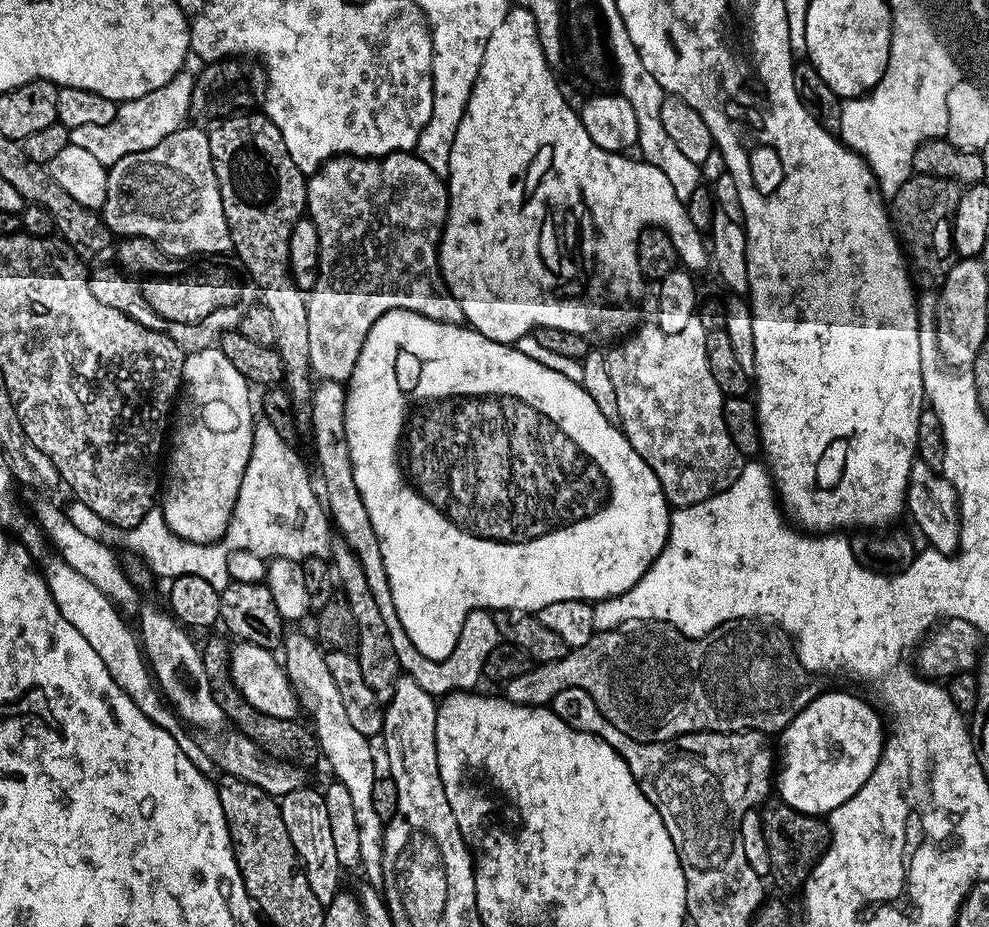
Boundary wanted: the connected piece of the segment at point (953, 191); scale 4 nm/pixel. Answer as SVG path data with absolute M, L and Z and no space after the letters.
M914 174L904 183L902 190L891 197L890 215L917 289L939 289L957 259L952 247L952 223L961 191L961 185L954 180Z

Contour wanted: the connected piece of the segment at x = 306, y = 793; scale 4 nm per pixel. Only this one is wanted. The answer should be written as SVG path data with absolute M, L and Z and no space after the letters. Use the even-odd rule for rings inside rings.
M305 786L298 790L290 790L290 794L279 797L282 822L286 822L286 834L290 834L290 842L299 856L306 882L310 882L310 890L314 890L318 902L328 905L341 891L340 874L342 867L338 862L337 851L334 850L333 835L330 834L329 815L326 812L324 792L319 788Z

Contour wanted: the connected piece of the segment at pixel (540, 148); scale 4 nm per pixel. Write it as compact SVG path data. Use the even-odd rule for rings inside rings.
M509 7L506 18L498 22L498 26L490 34L486 42L486 50L482 58L482 66L478 70L478 78L472 87L470 102L466 114L462 114L462 122L458 122L458 134L454 134L454 146L450 146L450 166L446 183L448 185L448 217L444 223L444 233L440 235L440 273L458 306L462 306L465 321L486 338L494 342L515 345L517 338L527 336L533 330L541 328L557 328L558 330L574 330L574 334L583 336L589 342L595 340L612 340L624 338L630 330L637 327L636 303L640 300L640 284L642 277L638 266L636 243L644 228L661 228L668 232L676 244L676 255L679 263L687 271L699 274L710 264L710 248L706 243L705 233L700 232L690 222L685 201L674 194L674 186L658 170L658 166L648 164L643 158L631 160L630 155L620 152L607 152L591 141L586 126L580 120L576 108L568 105L560 84L556 81L553 65L546 62L546 54L542 54L542 42L538 42L538 30L534 26L534 18L530 10Z

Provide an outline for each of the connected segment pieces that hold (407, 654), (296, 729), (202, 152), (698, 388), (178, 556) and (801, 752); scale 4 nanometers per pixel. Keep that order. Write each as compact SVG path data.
M320 380L312 394L312 442L316 446L316 464L320 467L320 476L324 479L322 496L326 501L326 511L331 523L341 528L342 539L350 546L360 559L362 570L366 574L366 582L370 582L370 590L374 594L374 602L378 602L378 610L382 610L382 618L386 618L386 626L390 626L390 638L394 638L394 650L400 659L400 667L407 675L422 686L431 696L443 698L449 692L467 692L477 687L476 683L484 676L486 658L490 658L490 650L502 643L498 634L496 617L491 611L472 612L462 622L462 634L458 634L458 642L445 660L431 660L426 654L418 654L418 646L406 638L406 630L402 630L402 622L398 622L398 614L392 605L390 582L386 574L386 566L382 562L382 550L378 534L374 534L374 526L370 526L370 514L366 514L366 502L362 502L362 494L358 492L358 482L354 480L354 466L350 460L350 446L346 442L346 398L345 385L337 380Z
M212 636L205 644L202 644L202 655L206 666L206 678L210 678L210 690L214 694L214 702L222 706L229 725L249 736L264 753L274 759L285 760L305 770L311 769L311 764L321 763L320 743L316 740L315 731L309 725L307 728L306 725L300 724L299 719L270 718L270 714L262 714L262 710L254 710L254 706L246 702L246 698L232 678L232 669L228 666L230 644L227 644L220 636Z
M185 126L179 128L174 134L170 134L166 138L162 138L162 142L158 142L158 146L150 146L150 150L142 150L134 154L126 154L126 158L122 158L118 162L114 162L108 168L108 181L106 182L106 198L104 199L104 207L102 209L102 221L112 234L120 238L139 238L141 240L151 240L156 247L167 252L170 256L177 258L191 257L191 252L200 252L196 254L228 254L232 252L232 239L230 238L230 230L226 222L226 214L222 210L222 194L218 190L218 178L214 174L214 162L210 154L210 142L208 141L209 133L203 132L200 128L191 128Z
M700 318L692 319L678 334L666 334L655 323L637 327L627 338L607 349L610 382L618 394L618 427L634 450L654 470L664 496L673 509L685 508L706 502L714 494L726 490L743 470L746 460L741 456L734 438L726 431L724 417L725 396L710 374L706 362L706 338L709 329Z
M159 507L151 508L147 512L146 518L142 518L138 522L138 526L127 529L127 531L112 527L111 524L107 524L105 520L98 518L98 514L93 512L88 512L86 518L88 519L87 531L95 540L100 540L109 546L124 544L128 540L129 549L127 551L139 556L157 577L197 576L198 578L206 578L210 582L210 586L220 584L223 588L230 583L227 572L228 551L224 543L195 544L189 540L183 540L178 534L174 534L170 530L163 511Z
M824 690L821 691L819 696L815 696L812 699L810 706L806 706L806 710L802 710L802 714L798 714L794 718L794 722L790 722L784 727L783 732L779 733L778 736L778 740L780 740L780 748L778 744L778 775L774 780L778 792L780 788L779 799L783 803L789 804L794 810L805 812L808 816L823 817L825 814L834 811L838 806L842 806L842 802L846 802L854 794L858 794L860 787L868 781L870 774L874 774L874 770L879 766L880 752L884 749L884 741L886 739L885 721L882 719L881 713L871 703L869 704L862 697L855 696L852 692L828 692L828 690Z

